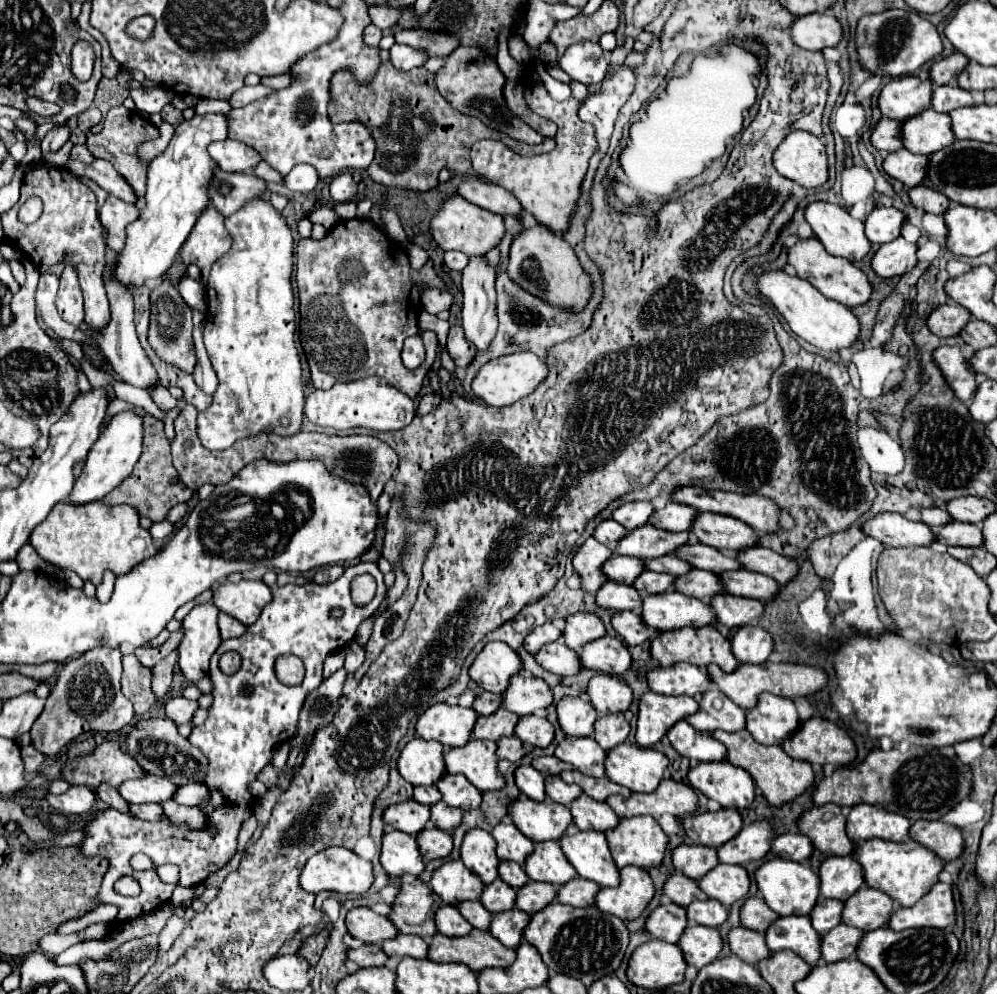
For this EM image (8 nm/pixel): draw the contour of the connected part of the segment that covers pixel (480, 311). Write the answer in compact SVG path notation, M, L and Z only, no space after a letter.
M485 255L469 257L467 267L463 269L463 329L465 337L475 343L479 351L485 351L493 333L497 331L497 317L495 317L495 267L487 263Z

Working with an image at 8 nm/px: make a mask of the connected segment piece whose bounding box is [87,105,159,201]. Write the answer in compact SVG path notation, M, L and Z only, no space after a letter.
M123 105L119 107L113 107L109 109L105 121L103 121L103 129L101 133L93 135L89 133L87 135L87 147L91 151L95 151L95 157L101 157L101 159L107 159L125 179L127 183L133 187L133 191L137 193L139 201L143 201L143 195L145 195L145 165L141 165L139 157L135 155L135 149L137 149L137 143L141 141L149 141L149 139L155 139L159 135L159 129L149 123L145 117L137 117L133 115L133 111L125 109Z

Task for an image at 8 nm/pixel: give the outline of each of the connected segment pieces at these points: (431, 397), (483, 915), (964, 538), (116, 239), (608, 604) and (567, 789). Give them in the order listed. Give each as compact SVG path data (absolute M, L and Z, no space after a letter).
M437 393L423 395L421 401L419 401L419 405L417 405L417 413L419 415L427 415L431 409L435 409L439 405L439 401L441 401L441 395L437 395Z
M461 901L461 903L457 905L457 909L459 909L459 913L461 913L463 917L469 919L469 923L471 923L473 927L487 929L489 919L491 919L491 913L489 913L479 901Z
M951 521L935 531L935 541L941 545L979 547L981 545L981 525Z
M109 195L105 205L99 211L99 221L103 229L107 231L107 247L111 251L121 251L125 243L125 227L137 219L137 207L131 207L129 203Z
M607 581L597 589L595 603L611 613L623 611L623 609L629 609L629 611L641 609L641 597L637 589L633 589L631 585L621 585L613 581Z
M549 775L545 779L545 793L551 801L561 803L561 805L569 805L573 799L577 799L583 791L577 785L567 785L561 781L561 777L557 775Z

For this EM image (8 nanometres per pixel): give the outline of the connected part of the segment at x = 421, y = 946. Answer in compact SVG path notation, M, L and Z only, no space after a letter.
M397 935L381 943L385 955L399 955L399 957L425 957L427 955L427 941L417 935Z

